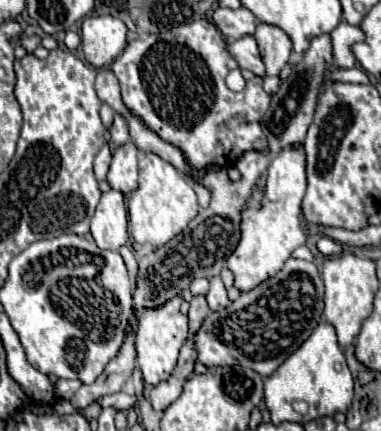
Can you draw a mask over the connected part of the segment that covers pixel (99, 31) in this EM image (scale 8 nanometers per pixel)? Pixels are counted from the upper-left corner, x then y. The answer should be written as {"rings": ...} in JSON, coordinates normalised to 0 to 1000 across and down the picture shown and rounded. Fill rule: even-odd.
{"rings":[[[228,37],[218,46],[213,111],[223,139],[249,158],[281,158],[333,102],[333,60],[297,37]]]}

